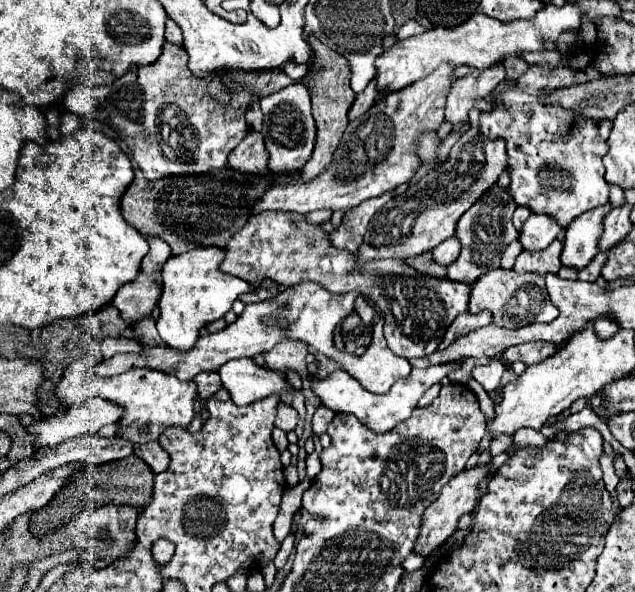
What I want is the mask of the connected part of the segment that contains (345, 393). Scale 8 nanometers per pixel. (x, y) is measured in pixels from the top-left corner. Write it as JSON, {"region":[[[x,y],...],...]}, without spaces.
{"region":[[[461,360],[447,362],[447,364],[437,364],[437,366],[429,366],[429,368],[413,368],[409,378],[395,382],[395,386],[387,394],[373,394],[373,392],[365,390],[361,386],[361,382],[357,378],[353,378],[351,374],[347,374],[343,370],[335,370],[323,380],[313,378],[313,392],[321,398],[321,404],[331,408],[333,412],[347,412],[347,414],[351,412],[351,414],[359,416],[359,420],[365,426],[371,426],[373,430],[379,430],[379,432],[387,432],[387,430],[395,428],[399,422],[407,420],[411,416],[411,412],[415,410],[419,398],[433,384],[441,382],[441,378],[445,378],[451,370],[457,370],[459,366],[461,366]]]}

